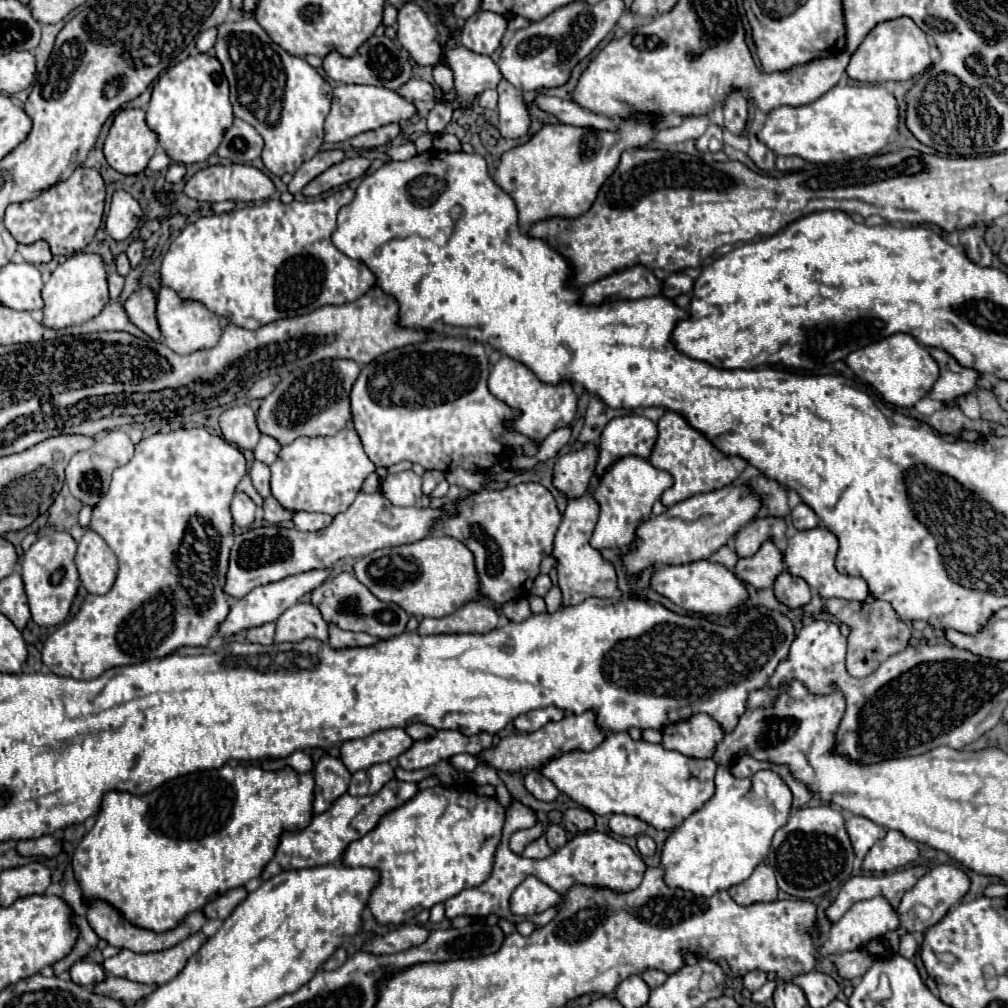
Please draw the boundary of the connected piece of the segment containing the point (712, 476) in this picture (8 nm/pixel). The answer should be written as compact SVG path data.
M673 411L663 413L663 417L657 423L657 429L659 429L659 437L649 455L649 463L653 467L663 469L673 475L673 485L667 491L663 491L663 495L661 495L661 503L665 507L675 505L683 499L689 499L693 495L717 491L725 485L731 485L741 475L741 471L747 467L745 459L721 453L699 431L695 431L681 415L673 413Z

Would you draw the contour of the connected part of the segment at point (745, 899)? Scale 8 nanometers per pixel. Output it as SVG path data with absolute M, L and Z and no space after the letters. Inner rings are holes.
M761 863L753 875L729 889L729 895L739 903L739 905L751 905L751 903L771 903L777 899L777 883L773 869Z

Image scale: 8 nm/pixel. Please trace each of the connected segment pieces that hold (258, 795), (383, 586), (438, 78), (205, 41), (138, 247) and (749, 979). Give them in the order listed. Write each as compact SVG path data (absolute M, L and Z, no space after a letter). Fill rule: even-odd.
M239 763L239 765L223 765L221 769L209 769L209 771L197 771L197 773L189 773L183 777L177 777L173 781L163 783L161 787L145 793L145 795L129 795L129 793L119 793L119 791L109 791L103 795L101 801L101 809L97 813L97 821L93 825L93 829L79 841L77 849L75 849L75 857L73 857L73 875L81 887L81 899L85 903L93 903L93 901L105 901L111 907L115 907L119 911L119 915L129 921L131 925L137 925L141 929L151 929L151 931L167 931L173 929L187 913L199 911L205 907L205 903L209 899L215 899L217 895L235 889L235 887L243 887L249 879L255 879L261 875L263 867L271 861L271 857L275 855L277 843L279 843L279 835L283 831L297 831L303 829L309 819L311 819L311 811L313 811L313 775L311 773L297 773L291 767L283 767L277 771L265 771L257 765L251 763Z
M431 535L415 543L377 549L353 563L353 575L377 599L397 603L415 617L445 617L459 605L479 597L473 553L447 535Z
M443 63L433 65L433 79L443 89L443 93L447 93L453 87L453 71L449 71L449 67L445 67Z
M215 27L203 31L201 37L199 37L199 41L197 41L197 49L199 49L201 53L211 51L211 49L213 49L213 43L215 43L215 39L217 39L215 35L217 35L217 29L215 29Z
M133 241L133 243L127 247L127 259L129 259L131 267L137 267L137 265L141 263L141 259L143 259L143 249L145 249L143 241Z
M751 971L751 973L747 973L747 975L743 977L743 985L745 985L751 993L757 991L765 981L767 981L767 973L763 973L763 971Z

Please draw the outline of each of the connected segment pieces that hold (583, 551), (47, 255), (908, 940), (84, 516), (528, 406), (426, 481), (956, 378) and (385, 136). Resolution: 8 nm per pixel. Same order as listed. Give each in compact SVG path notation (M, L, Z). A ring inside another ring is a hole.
M593 487L579 497L571 499L567 503L567 509L563 513L563 521L557 529L555 535L555 547L553 547L553 557L557 559L557 573L559 573L559 589L563 593L561 607L571 607L587 597L599 597L599 599L609 599L617 591L617 575L611 563L605 563L603 557L599 555L597 549L589 545L589 537L593 533L593 527L599 517L599 505L593 501L591 495Z
M37 241L33 245L19 245L19 253L25 261L37 265L37 263L49 263L53 259L49 245L45 241Z
M911 933L901 935L898 953L903 957L907 957L907 959L913 959L913 955L915 955L915 943L917 941L915 941L915 937Z
M83 505L79 513L79 525L85 529L81 541L77 543L75 563L79 569L79 579L89 593L103 595L111 589L117 575L117 557L109 545L89 529L91 507Z
M503 355L499 359L499 363L491 369L489 391L497 399L501 399L505 405L509 405L511 409L519 409L521 411L517 421L515 423L505 423L505 427L509 431L513 431L513 433L521 433L521 435L529 437L535 445L541 445L545 441L545 437L551 435L553 431L557 431L561 427L567 427L573 421L573 417L575 417L577 397L573 393L571 383L545 385L523 363L515 363L507 355Z
M437 470L426 471L422 480L423 494L430 494L445 479L445 473Z
M929 349L929 355L933 355L939 365L939 379L933 383L929 397L937 399L945 407L957 407L957 399L961 399L961 395L969 395L969 391L977 389L979 373L961 367L949 353L941 349Z
M391 123L391 125L383 125L379 129L373 129L373 131L367 131L367 133L361 133L357 137L351 139L351 145L357 147L357 149L373 149L373 147L381 147L381 145L387 145L391 143L397 135L399 135L399 125L397 123Z

